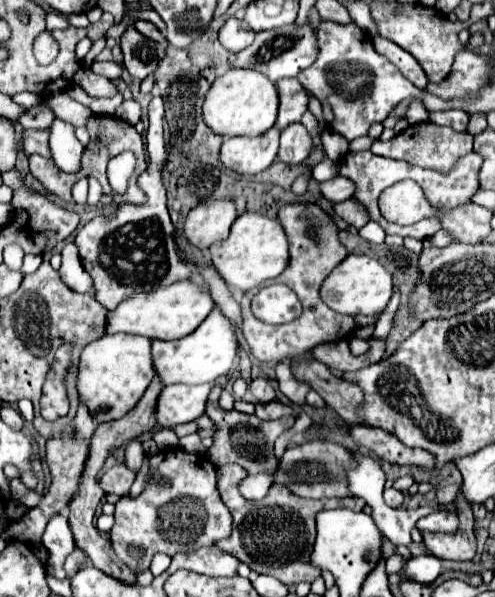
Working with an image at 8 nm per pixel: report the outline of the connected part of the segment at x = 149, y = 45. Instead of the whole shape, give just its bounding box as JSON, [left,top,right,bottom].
[120,27,166,79]

